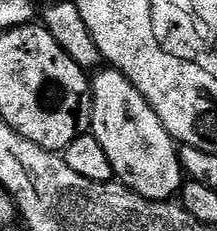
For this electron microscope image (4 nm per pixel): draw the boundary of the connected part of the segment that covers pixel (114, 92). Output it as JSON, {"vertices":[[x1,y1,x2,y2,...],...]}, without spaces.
{"vertices":[[104,66,91,77,90,80,90,108,92,104,92,128,90,135,98,138,98,146,106,150,106,158,112,167,112,175,128,191,149,202,161,202,171,194,174,188,179,189,182,184,182,169,178,157,178,145,173,140,166,126,158,118,158,114,142,98,142,94,130,82,130,78,123,76,117,68]]}

